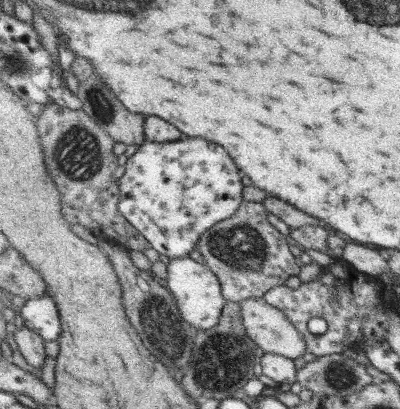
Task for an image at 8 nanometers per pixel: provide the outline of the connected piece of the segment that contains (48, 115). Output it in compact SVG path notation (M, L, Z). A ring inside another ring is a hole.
M50 104L44 107L38 116L38 129L41 135L42 145L46 149L46 161L50 167L50 175L54 177L60 191L60 207L62 215L66 215L66 221L72 224L84 223L83 227L98 225L98 231L89 229L98 238L99 242L114 243L118 247L134 249L144 243L144 250L152 247L146 239L119 210L121 200L121 187L119 175L122 168L118 165L118 156L114 154L115 139L98 122L92 121L92 117L82 110L72 110L58 104ZM74 217L74 221L70 221ZM105 233L118 233L120 237L112 237L110 241Z

